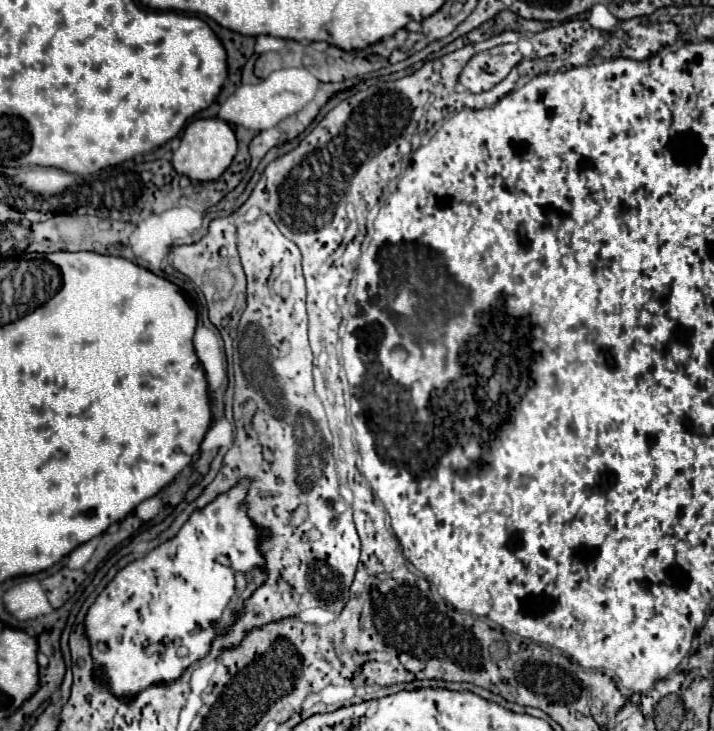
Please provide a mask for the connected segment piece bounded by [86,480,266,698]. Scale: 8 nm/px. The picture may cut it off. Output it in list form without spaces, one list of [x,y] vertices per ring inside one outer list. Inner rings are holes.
[[[240,480],[236,488],[218,496],[204,510],[196,510],[172,540],[122,568],[90,606],[86,636],[92,646],[96,674],[104,670],[110,690],[116,696],[134,698],[140,690],[156,682],[176,680],[194,660],[208,654],[212,638],[230,628],[242,602],[266,580],[264,558],[258,550],[258,528],[248,518],[244,506],[246,488],[248,480]],[[238,578],[244,578],[244,586],[238,586]],[[178,650],[186,650],[186,654],[182,656]]]

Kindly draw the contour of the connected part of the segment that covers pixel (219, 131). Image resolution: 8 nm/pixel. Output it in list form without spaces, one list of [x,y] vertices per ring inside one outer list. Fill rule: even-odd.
[[[206,118],[206,120],[194,120],[186,126],[180,138],[180,148],[174,152],[172,166],[178,174],[188,176],[190,180],[210,182],[222,176],[222,172],[232,164],[234,156],[236,156],[234,130],[220,118]]]

